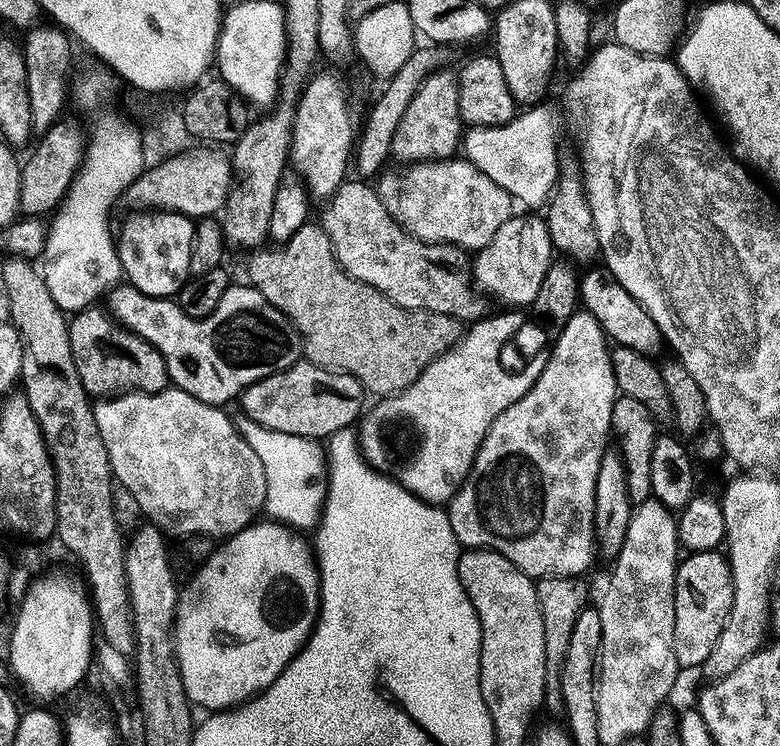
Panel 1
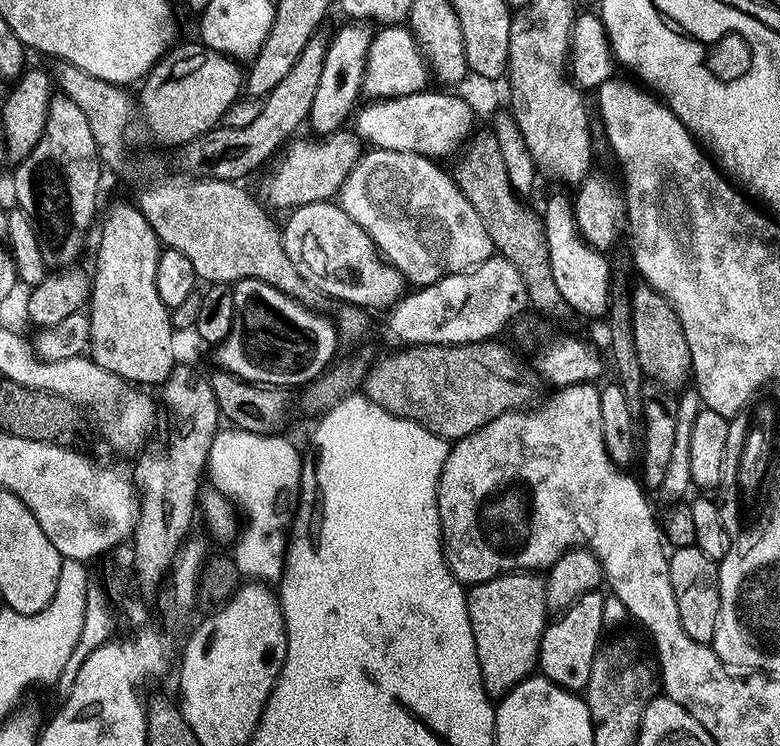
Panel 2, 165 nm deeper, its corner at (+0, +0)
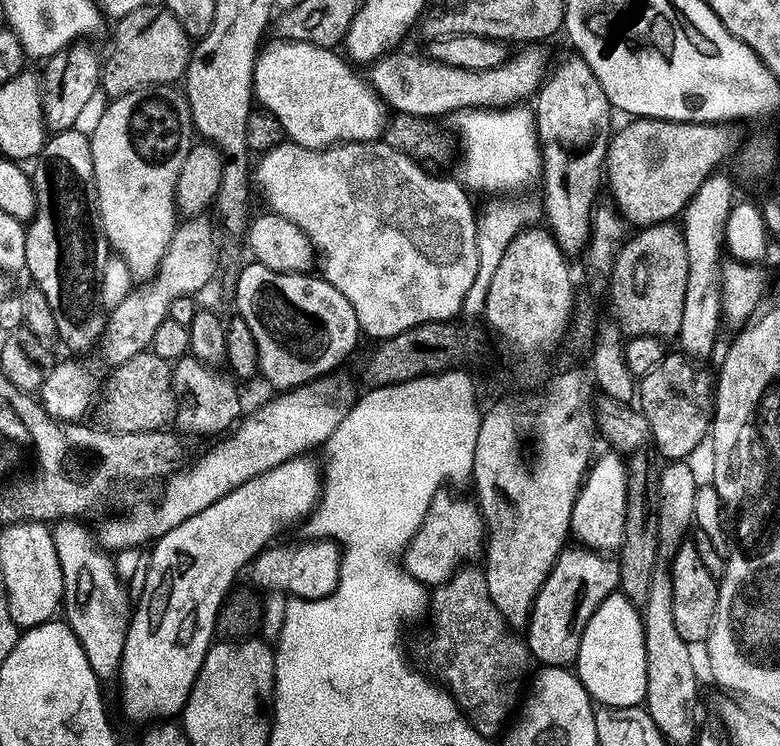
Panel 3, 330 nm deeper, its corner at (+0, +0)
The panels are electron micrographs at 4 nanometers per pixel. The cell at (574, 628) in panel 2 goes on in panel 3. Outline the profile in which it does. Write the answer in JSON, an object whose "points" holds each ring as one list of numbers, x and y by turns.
{"points":[[568,546,556,559,556,565,550,570,546,582,540,587,540,593,536,595,536,601,532,607,532,615,528,617,526,625,526,643,533,661,541,660,541,665,550,668,568,668,575,665,576,655,582,642,582,634,586,622,602,606,602,602,609,594,620,587,619,566,611,555,592,552,583,546]]}

